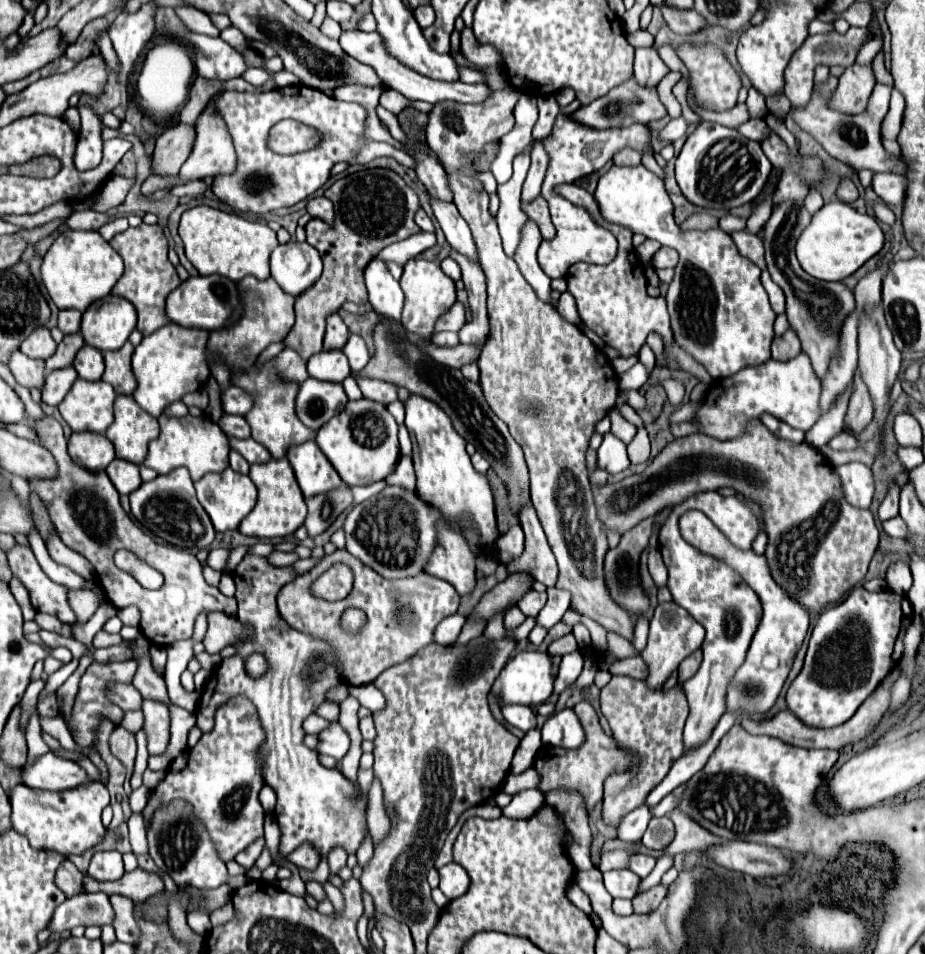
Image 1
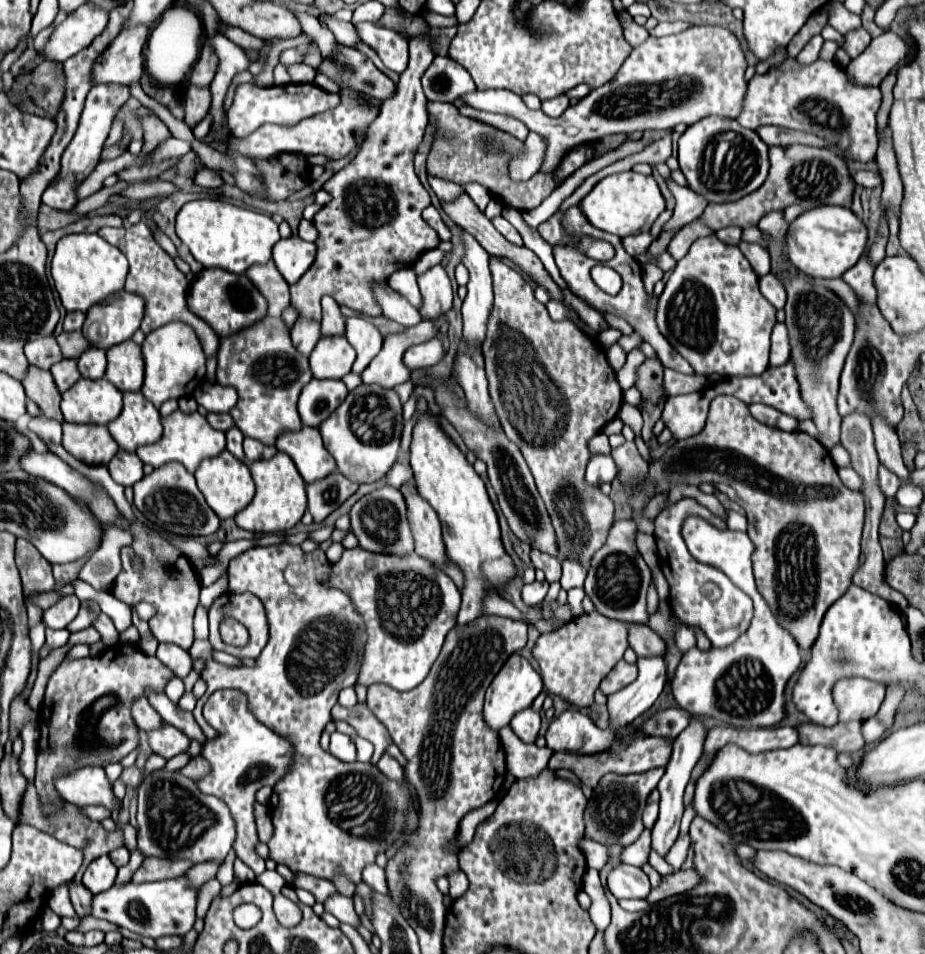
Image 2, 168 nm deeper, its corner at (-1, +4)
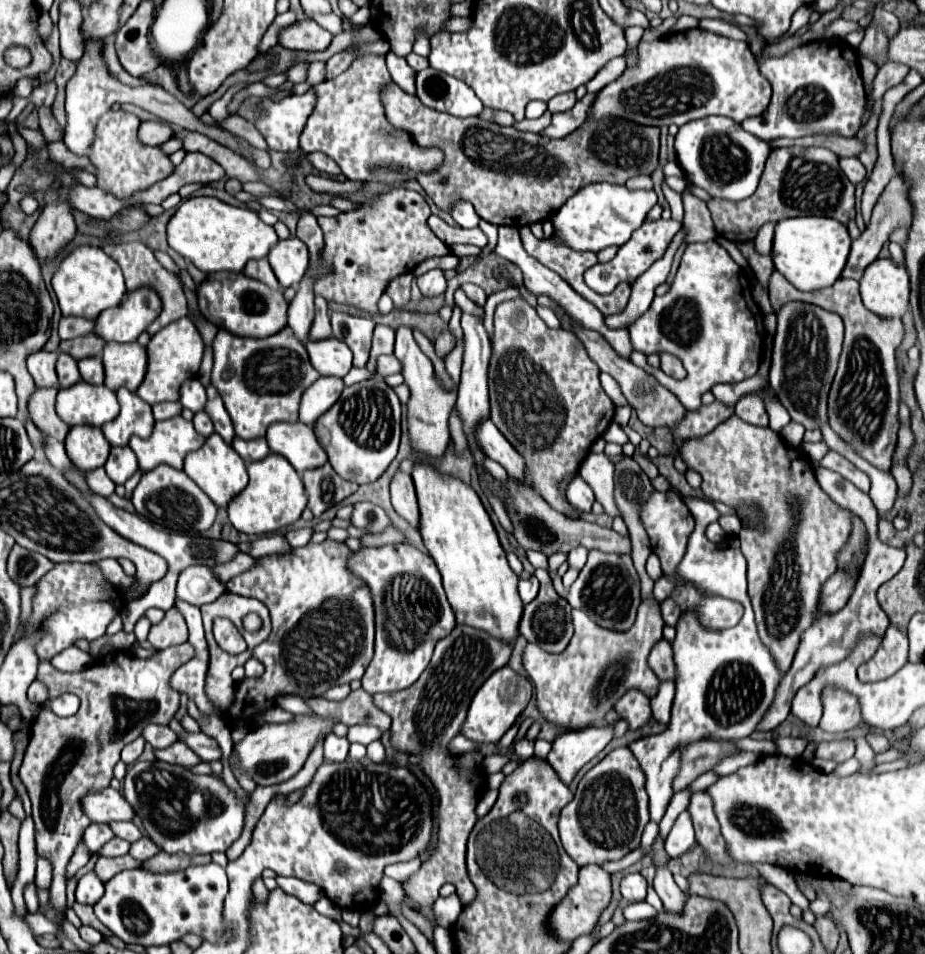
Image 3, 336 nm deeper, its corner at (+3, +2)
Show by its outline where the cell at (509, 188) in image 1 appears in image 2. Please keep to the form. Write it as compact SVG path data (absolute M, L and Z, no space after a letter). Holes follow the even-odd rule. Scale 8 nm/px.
M529 132L523 150L513 156L513 160L509 162L509 176L515 182L525 182L529 180L541 166L543 162L543 152L545 152L545 142L541 140L541 136L537 136L535 132Z

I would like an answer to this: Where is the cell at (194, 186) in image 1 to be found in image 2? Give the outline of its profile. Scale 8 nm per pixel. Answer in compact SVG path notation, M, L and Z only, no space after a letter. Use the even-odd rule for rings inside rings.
M201 170L201 172L197 174L195 182L197 182L199 186L203 186L203 188L219 188L219 186L223 184L223 180L221 180L215 172L211 172L211 170Z

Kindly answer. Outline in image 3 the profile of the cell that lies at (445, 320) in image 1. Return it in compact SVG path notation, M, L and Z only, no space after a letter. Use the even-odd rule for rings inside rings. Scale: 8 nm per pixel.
M377 324L375 334L373 334L373 348L371 348L371 358L367 362L367 368L375 374L375 360L381 354L393 354L393 344L395 344L395 330L391 326Z

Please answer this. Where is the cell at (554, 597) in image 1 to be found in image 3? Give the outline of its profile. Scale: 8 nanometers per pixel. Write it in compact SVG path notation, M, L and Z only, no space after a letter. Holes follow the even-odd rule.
M577 546L577 548L573 548L573 552L569 552L569 566L571 568L583 568L585 566L585 560L587 560L587 548L583 548L583 546Z

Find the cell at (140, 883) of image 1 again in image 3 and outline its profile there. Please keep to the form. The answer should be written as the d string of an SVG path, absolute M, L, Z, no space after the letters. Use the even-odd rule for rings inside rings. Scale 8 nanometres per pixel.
M159 852L157 856L149 858L143 868L151 872L173 872L173 870L183 870L193 864L209 864L211 856L209 854L199 854L199 856L189 856L189 854L165 854Z

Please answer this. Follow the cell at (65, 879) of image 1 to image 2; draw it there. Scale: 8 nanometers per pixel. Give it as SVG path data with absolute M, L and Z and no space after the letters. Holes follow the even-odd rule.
M69 882L69 896L71 896L71 902L73 902L77 914L81 918L87 916L89 908L91 908L93 894L83 886L83 882Z

